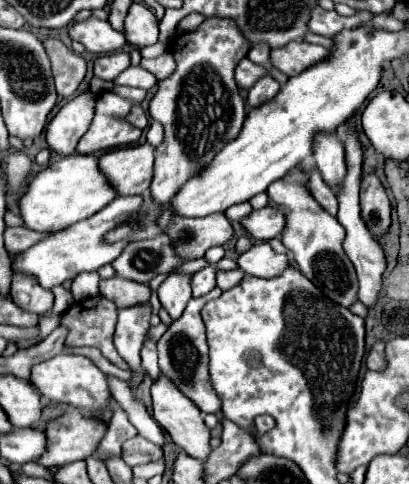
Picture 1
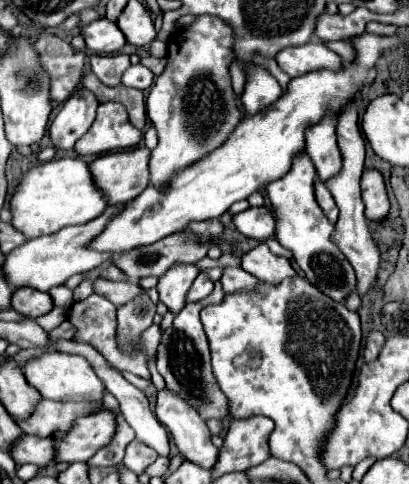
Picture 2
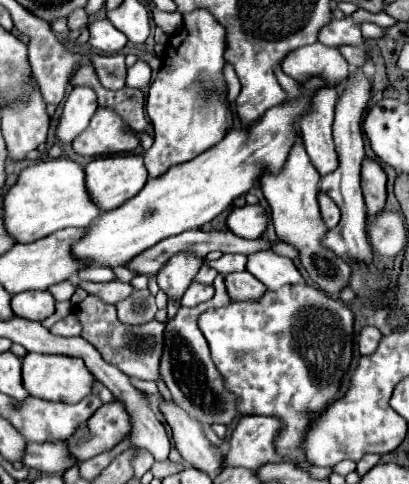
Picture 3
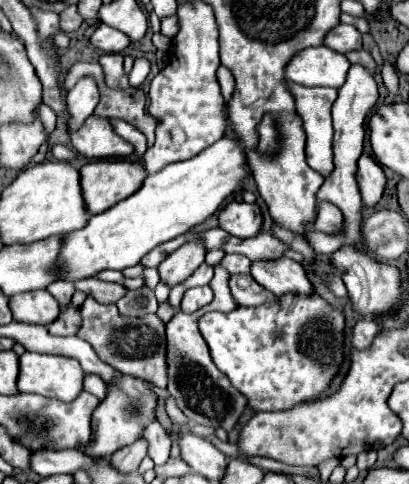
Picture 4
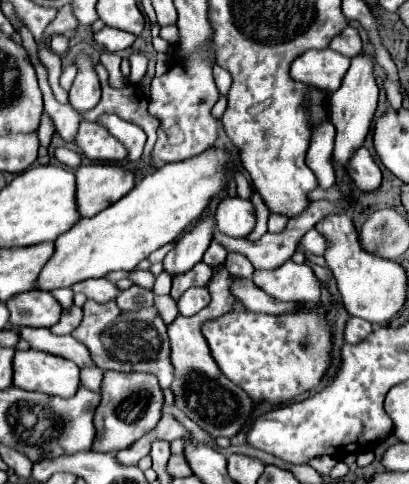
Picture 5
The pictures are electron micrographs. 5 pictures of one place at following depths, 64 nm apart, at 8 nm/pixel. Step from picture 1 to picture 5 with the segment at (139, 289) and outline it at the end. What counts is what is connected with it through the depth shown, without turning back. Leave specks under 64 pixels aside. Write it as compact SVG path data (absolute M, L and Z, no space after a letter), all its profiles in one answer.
M98 278L98 280L84 280L84 282L80 282L80 284L74 284L74 286L72 286L72 292L74 292L74 294L76 294L76 292L82 292L86 298L104 304L104 302L116 298L118 288L116 288L116 284L108 282L106 278Z

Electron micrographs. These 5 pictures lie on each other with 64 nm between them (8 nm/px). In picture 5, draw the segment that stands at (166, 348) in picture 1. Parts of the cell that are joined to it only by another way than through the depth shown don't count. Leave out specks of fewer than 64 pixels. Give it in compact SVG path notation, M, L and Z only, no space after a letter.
M224 266L214 268L214 278L210 282L210 304L208 308L200 310L196 316L184 318L178 316L172 324L168 324L168 336L170 336L170 344L172 344L172 364L174 364L174 382L172 382L172 392L176 396L176 406L190 418L194 420L206 434L210 434L214 440L224 436L224 438L234 438L244 422L248 420L248 416L252 414L256 402L236 384L232 384L222 370L218 368L216 360L212 358L210 346L202 334L202 326L206 320L214 320L218 316L222 316L224 312L228 312L230 304L232 304L232 296L230 296L230 286L226 284L228 278L228 270Z

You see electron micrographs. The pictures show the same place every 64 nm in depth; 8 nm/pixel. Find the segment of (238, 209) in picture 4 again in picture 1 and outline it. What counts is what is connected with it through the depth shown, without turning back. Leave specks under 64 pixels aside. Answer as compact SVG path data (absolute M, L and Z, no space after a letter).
M266 206L260 210L252 210L246 218L240 220L240 224L256 240L270 240L282 232L284 216L278 208Z

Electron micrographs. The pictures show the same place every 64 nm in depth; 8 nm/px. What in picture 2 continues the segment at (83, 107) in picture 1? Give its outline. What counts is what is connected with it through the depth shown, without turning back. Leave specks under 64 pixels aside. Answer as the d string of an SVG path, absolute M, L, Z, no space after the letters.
M78 88L62 106L50 126L50 138L56 148L72 148L74 142L90 128L96 116L98 100L86 88Z

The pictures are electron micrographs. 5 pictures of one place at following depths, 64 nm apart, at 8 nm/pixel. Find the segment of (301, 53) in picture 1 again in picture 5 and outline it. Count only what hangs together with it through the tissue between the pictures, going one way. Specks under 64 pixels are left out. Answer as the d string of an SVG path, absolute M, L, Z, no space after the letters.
M310 50L292 62L290 76L302 84L336 92L350 66L350 58L326 50Z

